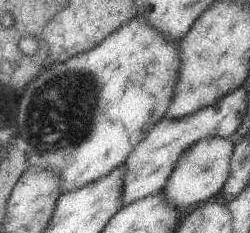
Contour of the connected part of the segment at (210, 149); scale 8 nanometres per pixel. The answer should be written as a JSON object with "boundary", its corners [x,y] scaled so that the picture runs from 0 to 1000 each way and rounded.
{"boundary":[[[824,588],[748,635],[652,807],[664,850],[696,871],[720,910],[768,876],[800,880],[856,858],[916,760],[936,639],[928,601],[888,588]]]}

